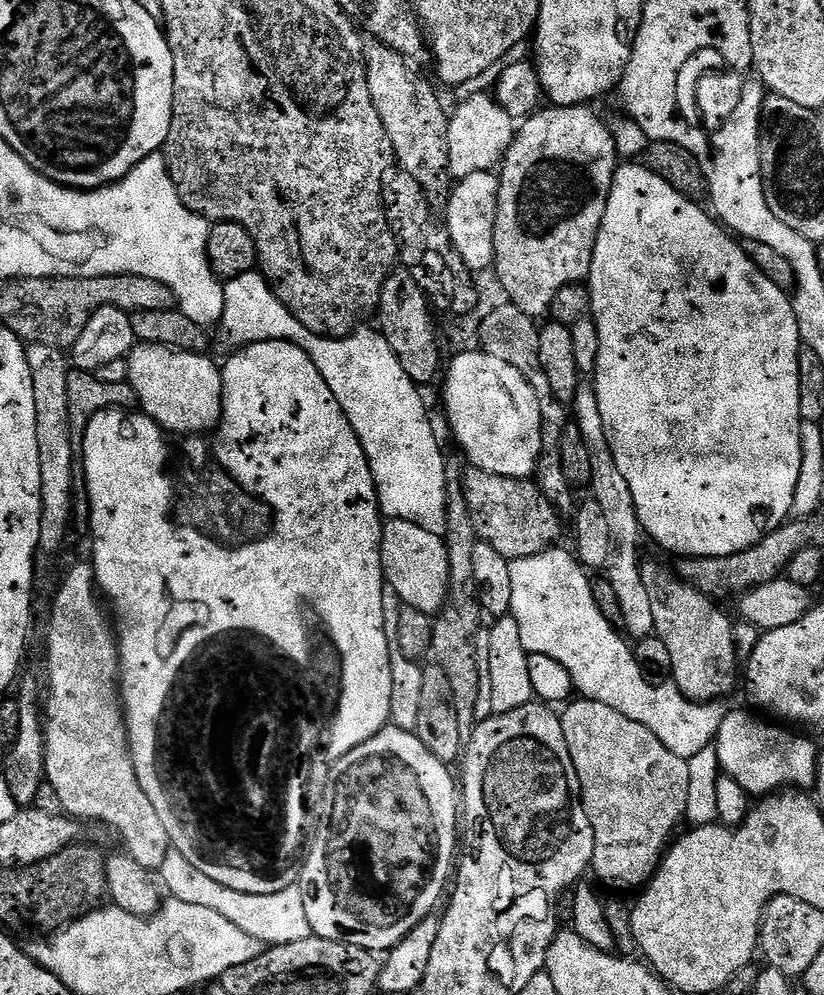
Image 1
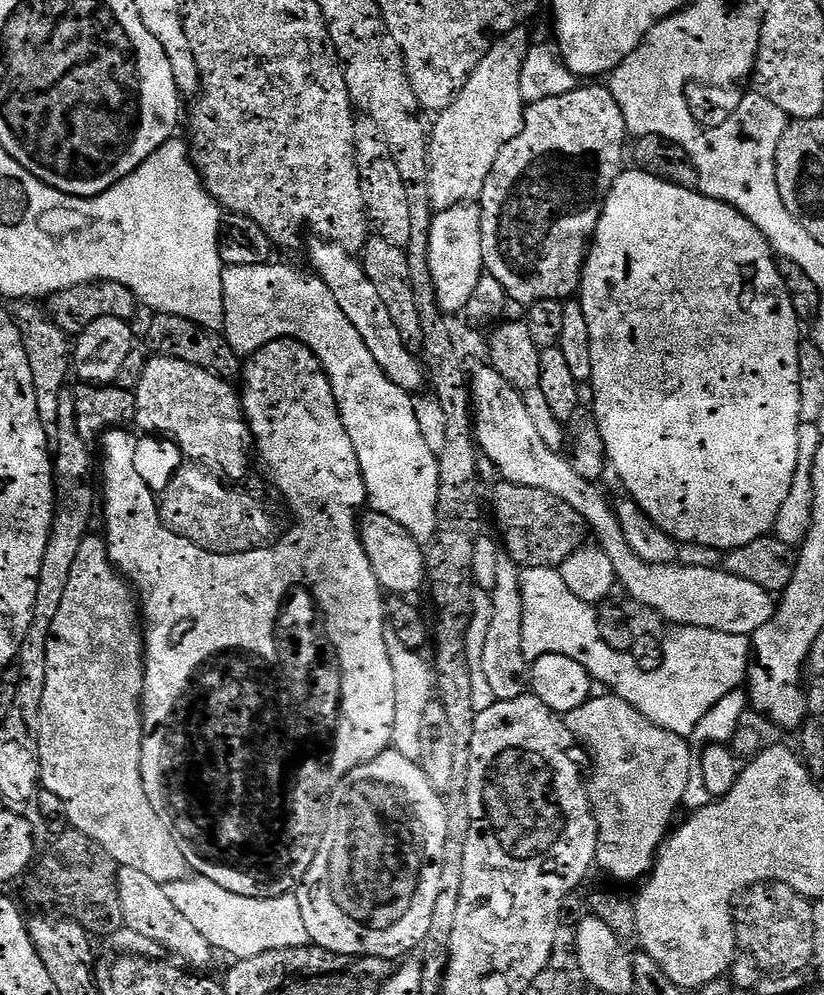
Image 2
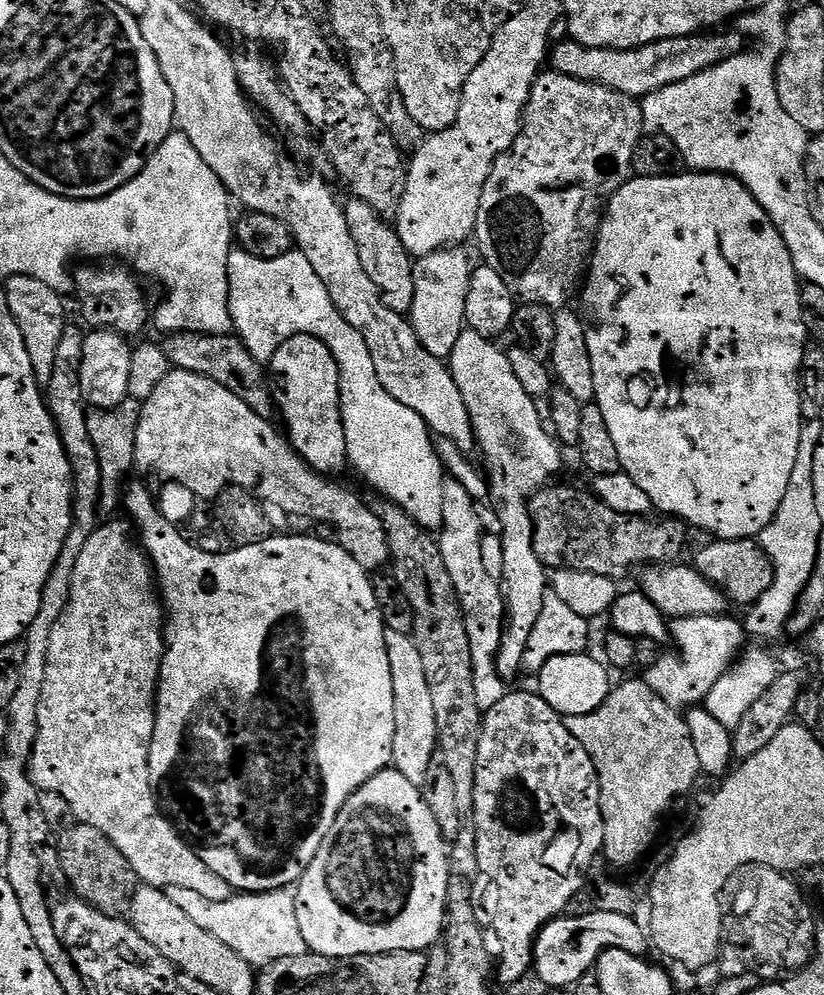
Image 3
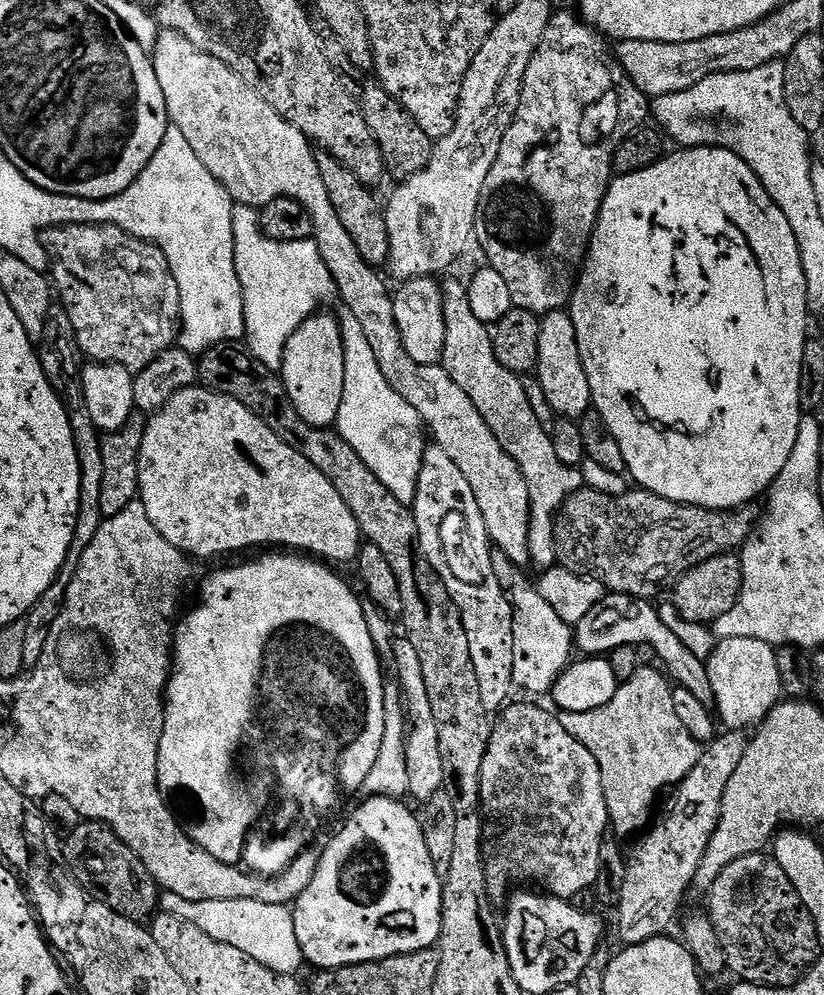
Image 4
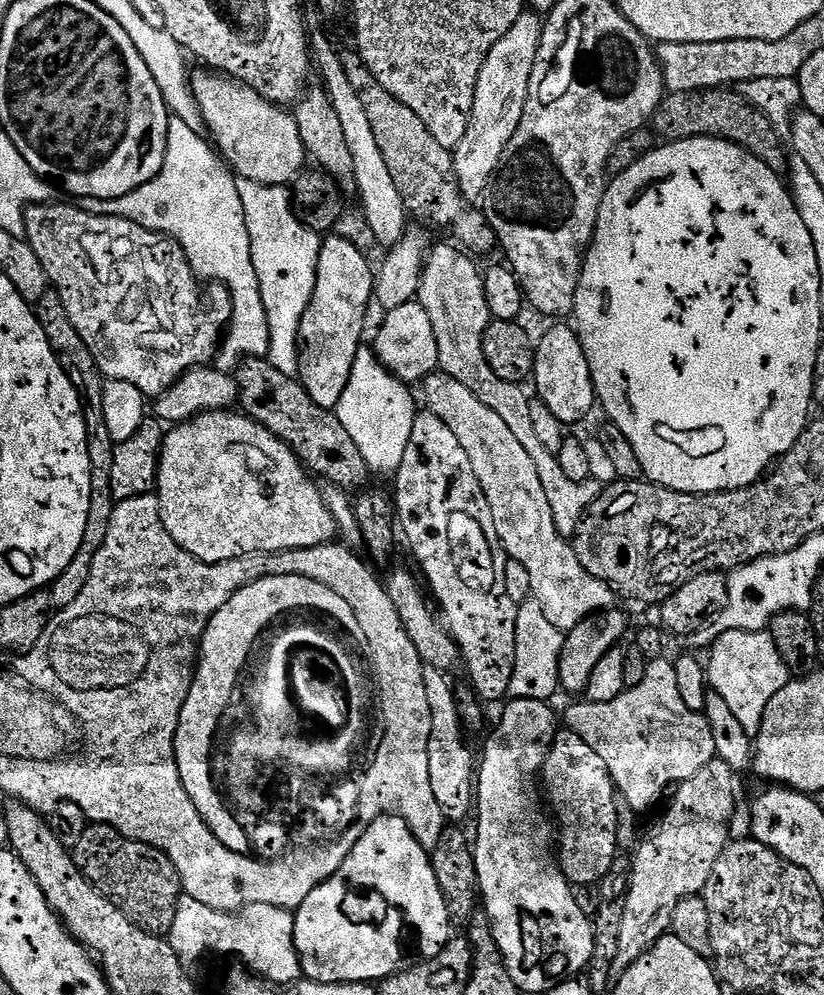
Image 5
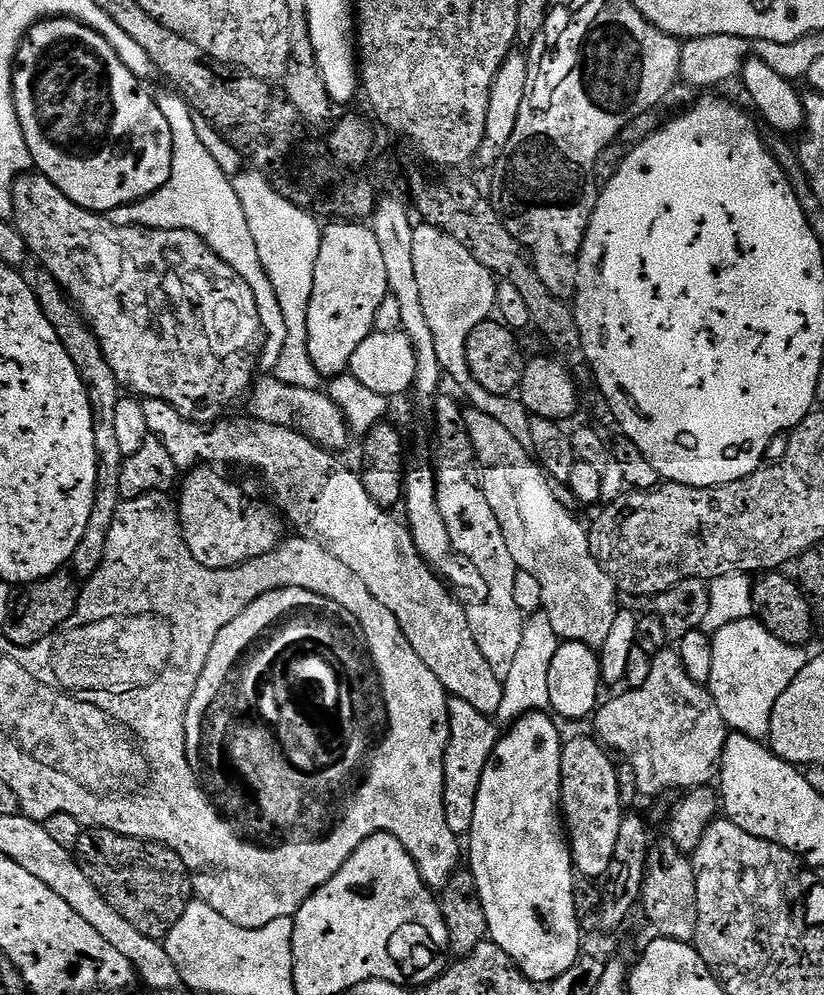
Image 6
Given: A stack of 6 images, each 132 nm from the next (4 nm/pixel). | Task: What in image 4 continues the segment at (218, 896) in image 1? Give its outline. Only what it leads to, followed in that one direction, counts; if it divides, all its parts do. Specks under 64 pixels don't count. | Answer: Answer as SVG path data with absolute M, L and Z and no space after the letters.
M164 892L162 908L163 911L171 912L173 916L180 916L186 922L198 926L198 930L210 934L210 938L226 946L238 946L242 954L250 954L254 962L262 962L262 966L280 973L281 976L299 973L299 968L305 967L306 961L291 907L257 900L194 902L173 892Z

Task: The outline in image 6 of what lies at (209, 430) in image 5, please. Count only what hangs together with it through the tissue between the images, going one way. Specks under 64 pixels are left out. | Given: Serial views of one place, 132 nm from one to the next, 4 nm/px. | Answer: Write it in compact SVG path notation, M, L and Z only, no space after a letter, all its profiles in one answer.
M197 466L185 475L188 476L185 480L183 477L178 488L180 528L190 554L194 554L202 566L236 568L277 548L285 535L285 525L271 507L259 508L256 504L248 504L243 490L223 480L216 472L219 471L212 466Z

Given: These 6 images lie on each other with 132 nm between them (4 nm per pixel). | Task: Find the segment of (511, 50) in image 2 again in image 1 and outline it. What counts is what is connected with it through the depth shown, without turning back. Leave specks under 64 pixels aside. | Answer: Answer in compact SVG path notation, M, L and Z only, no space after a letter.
M495 95L472 96L451 113L448 121L448 170L457 181L470 174L492 172L512 145L514 121L497 102Z

